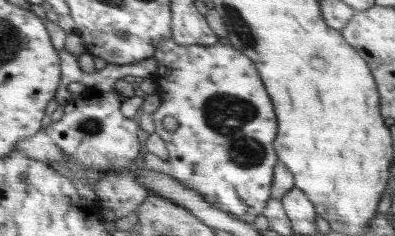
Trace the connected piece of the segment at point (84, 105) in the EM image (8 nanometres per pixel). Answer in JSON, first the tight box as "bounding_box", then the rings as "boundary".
{"bounding_box":[44,90,139,167],"boundary":[[[99,90],[99,96],[91,94],[87,98],[71,98],[64,105],[64,114],[57,121],[51,121],[44,131],[53,139],[57,147],[63,149],[67,157],[77,161],[83,167],[111,167],[131,165],[131,160],[139,154],[137,124],[135,118],[125,118],[119,110],[119,94]]]}

